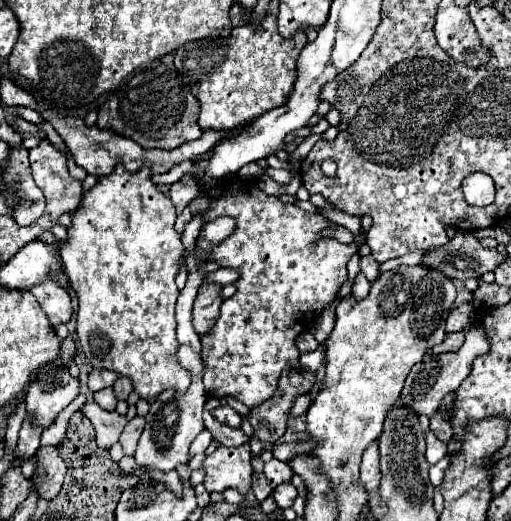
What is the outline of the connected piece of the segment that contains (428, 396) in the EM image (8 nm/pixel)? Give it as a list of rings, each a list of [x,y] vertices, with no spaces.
[[[472,319],[466,327],[468,327],[466,341],[464,341],[464,345],[456,353],[428,355],[424,361],[420,361],[420,363],[416,363],[412,367],[412,371],[410,371],[410,375],[408,375],[408,379],[404,383],[400,399],[404,401],[406,407],[414,409],[418,415],[432,417],[438,411],[440,401],[444,399],[444,395],[448,395],[450,391],[456,391],[460,387],[460,383],[468,377],[474,359],[478,355],[484,355],[486,351],[490,351],[490,341],[486,339],[486,329],[478,323],[478,319]]]

